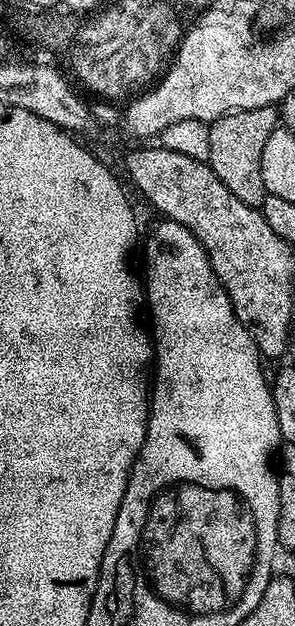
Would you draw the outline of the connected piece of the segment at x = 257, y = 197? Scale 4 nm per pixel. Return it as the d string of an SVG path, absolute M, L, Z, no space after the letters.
M275 106L259 107L249 111L232 111L228 115L223 115L221 119L215 120L210 126L210 153L207 164L238 197L238 201L246 201L246 205L263 208L264 182L262 181L262 149L266 146L266 140L270 138L270 133L274 133L278 126L278 111Z

